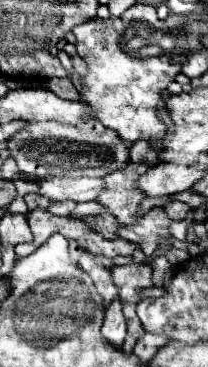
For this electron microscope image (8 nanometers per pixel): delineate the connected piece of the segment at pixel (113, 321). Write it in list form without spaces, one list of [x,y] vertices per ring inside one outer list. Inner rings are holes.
[[[113,299],[107,305],[105,323],[103,323],[101,331],[111,345],[115,345],[115,347],[123,345],[123,339],[125,339],[125,333],[127,333],[127,323],[125,323],[125,317],[123,317],[123,311],[121,311],[121,299]]]

